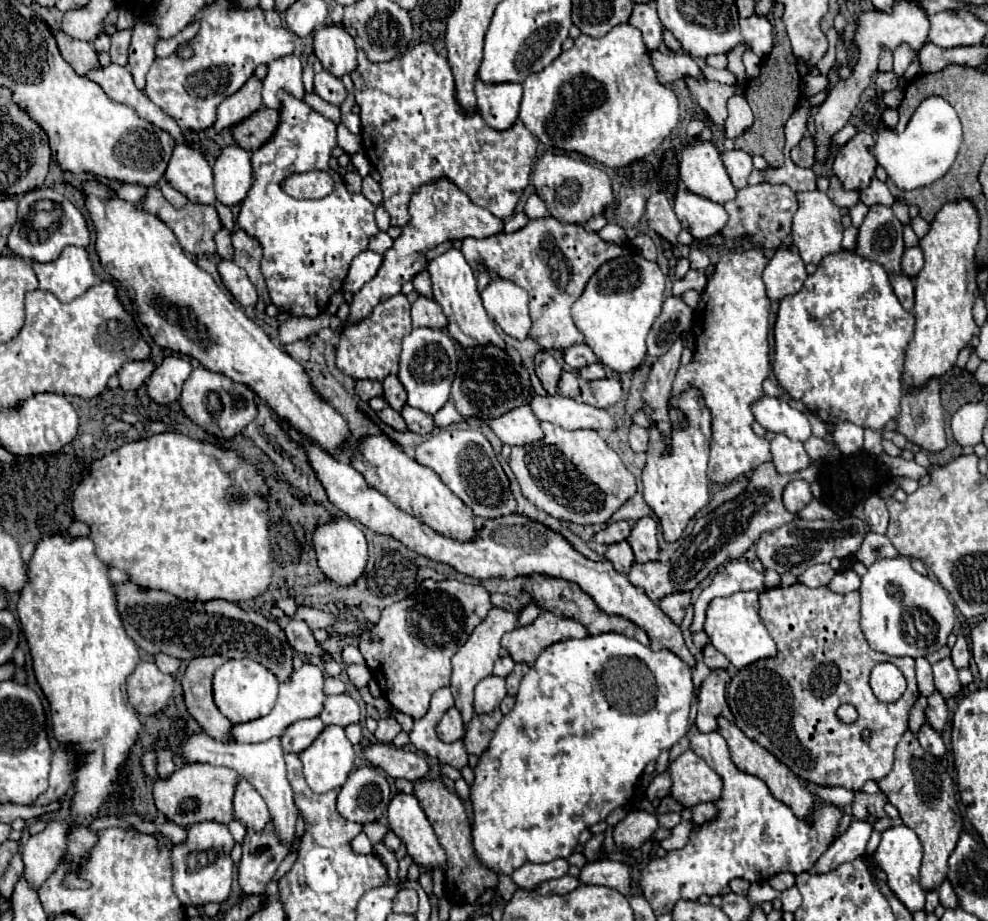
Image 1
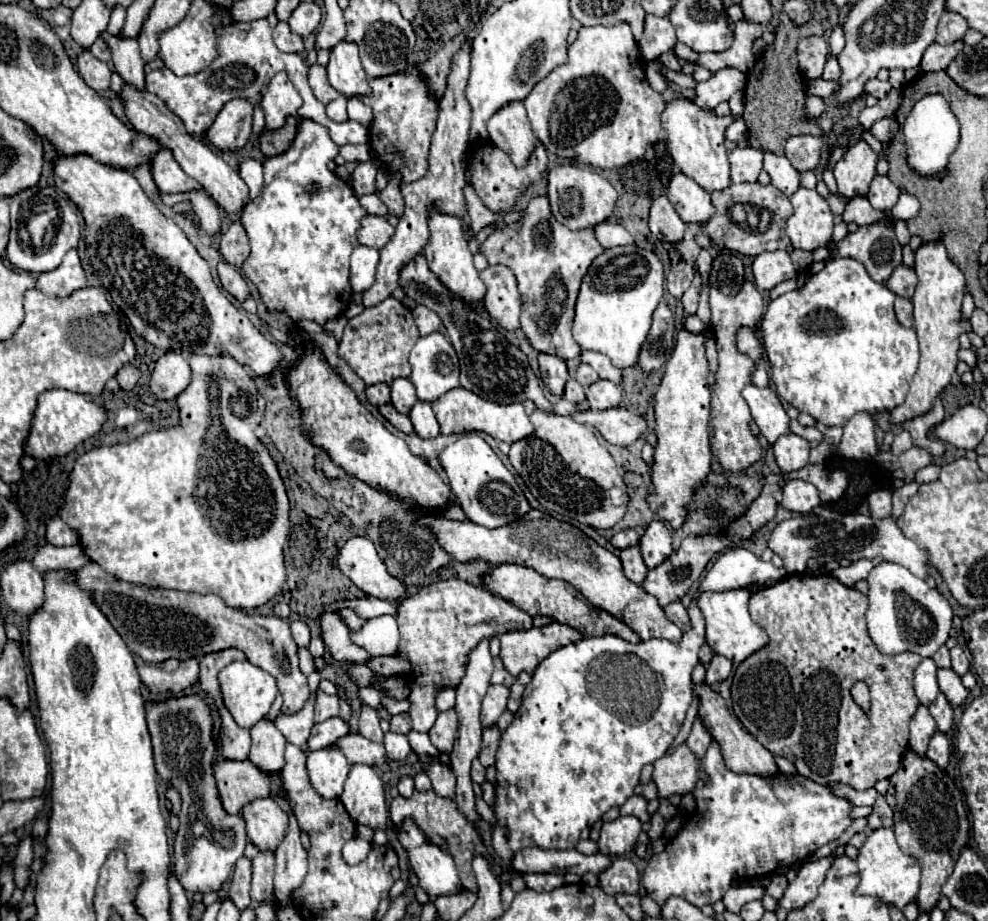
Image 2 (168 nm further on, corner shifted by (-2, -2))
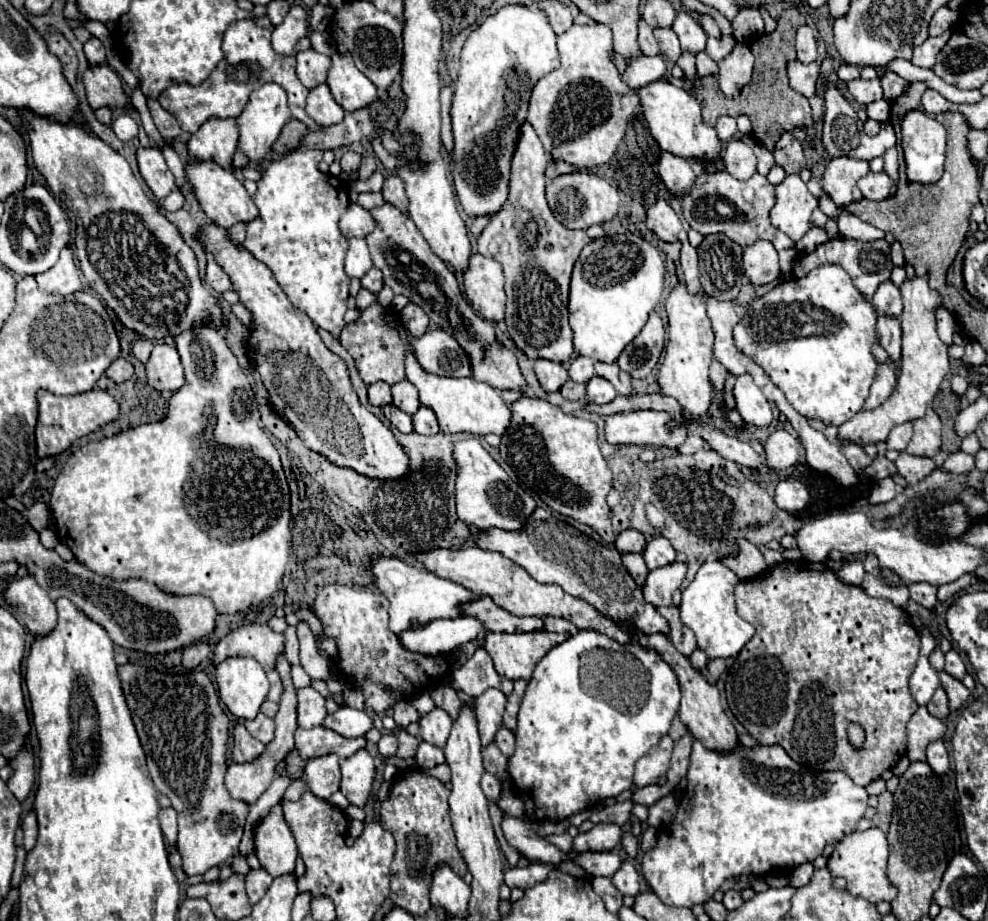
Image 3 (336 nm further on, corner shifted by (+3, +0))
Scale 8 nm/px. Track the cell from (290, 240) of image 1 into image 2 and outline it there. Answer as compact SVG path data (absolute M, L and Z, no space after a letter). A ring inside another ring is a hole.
M308 119L300 121L298 135L290 149L264 161L264 189L244 207L240 217L250 239L250 255L242 263L244 277L258 287L268 309L282 311L294 321L332 321L346 311L352 297L352 287L348 283L350 253L358 247L356 231L366 209L360 205L350 183L342 181L326 167L326 163L338 155L338 149L340 147L330 139L326 127L310 123Z

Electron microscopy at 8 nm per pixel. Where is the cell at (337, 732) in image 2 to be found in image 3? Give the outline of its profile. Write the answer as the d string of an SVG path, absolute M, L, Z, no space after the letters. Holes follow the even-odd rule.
M343 705L335 713L325 717L323 727L333 729L335 733L339 733L343 737L361 737L373 727L373 721L363 711L357 711L357 709Z

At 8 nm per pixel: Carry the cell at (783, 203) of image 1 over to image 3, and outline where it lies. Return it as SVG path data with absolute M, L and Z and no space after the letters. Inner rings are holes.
M717 171L717 173L701 173L695 179L693 191L681 199L681 205L687 223L701 235L725 233L731 241L739 243L741 247L749 247L759 239L771 241L777 251L795 247L795 243L779 229L775 229L769 221L773 201L777 201L775 187L767 181L767 177L755 173L751 179L739 181L731 177L727 171Z

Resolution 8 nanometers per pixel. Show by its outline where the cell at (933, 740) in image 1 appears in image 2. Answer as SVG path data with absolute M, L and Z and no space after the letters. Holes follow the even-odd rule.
M936 731L936 733L932 735L926 757L928 757L928 759L932 759L940 769L944 769L944 767L948 765L948 757L950 757L950 743L948 743L948 739L944 737L944 733Z

